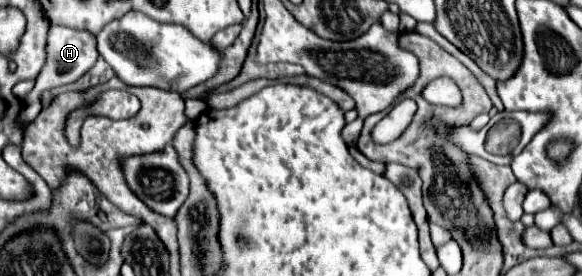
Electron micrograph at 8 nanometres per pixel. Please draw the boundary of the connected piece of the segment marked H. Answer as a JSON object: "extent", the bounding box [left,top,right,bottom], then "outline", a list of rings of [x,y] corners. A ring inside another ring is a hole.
{"extent":[20,25,98,123],"outline":[[[50,25],[48,27],[46,53],[48,53],[48,57],[46,57],[46,63],[44,63],[42,71],[36,77],[36,85],[28,93],[28,97],[24,99],[24,107],[20,111],[20,121],[22,123],[32,122],[38,117],[38,113],[42,109],[40,95],[44,91],[54,89],[54,87],[62,87],[62,85],[70,85],[70,83],[78,81],[82,75],[86,75],[94,67],[94,63],[98,59],[94,35],[88,33],[88,31],[76,31],[76,29],[70,29],[70,27],[64,27],[64,25]]]}

